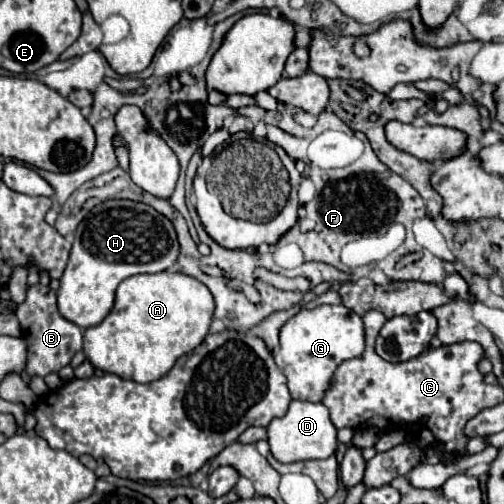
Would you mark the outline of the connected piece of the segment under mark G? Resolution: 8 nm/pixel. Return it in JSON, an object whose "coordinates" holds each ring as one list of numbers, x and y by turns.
{"coordinates":[[322,305,312,311,300,311,280,331,280,349,274,353,276,365,288,377,292,399,320,401,334,369,352,357,364,353,364,325,362,319,344,305]]}

